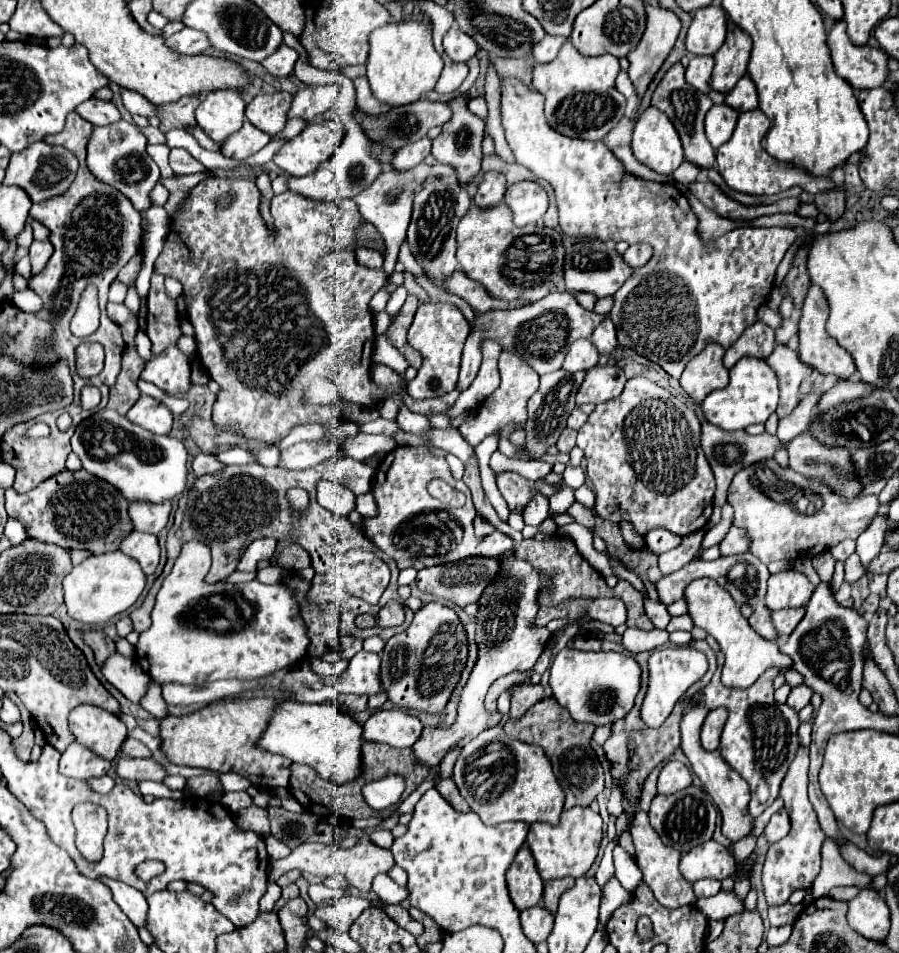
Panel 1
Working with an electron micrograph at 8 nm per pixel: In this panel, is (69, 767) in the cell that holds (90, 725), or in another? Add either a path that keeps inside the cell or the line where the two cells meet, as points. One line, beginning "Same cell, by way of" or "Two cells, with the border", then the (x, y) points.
Two cells, with the border (75, 742), (83, 745), (86, 749), (90, 749), (90, 751), (99, 755), (102, 759), (107, 759), (114, 763)

